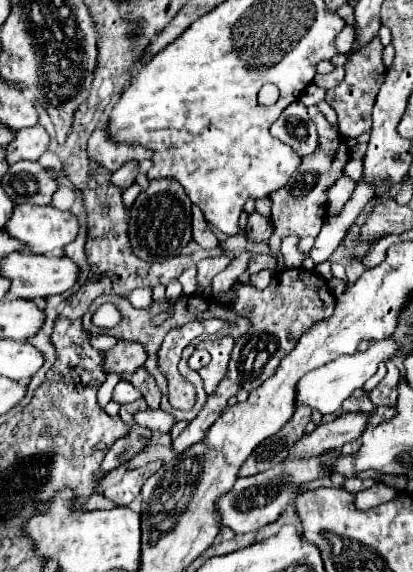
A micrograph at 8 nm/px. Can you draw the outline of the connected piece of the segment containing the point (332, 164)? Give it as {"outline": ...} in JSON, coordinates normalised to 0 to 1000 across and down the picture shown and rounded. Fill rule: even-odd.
{"outline":[[[768,184],[748,187],[748,201],[768,222],[772,233],[772,253],[768,260],[743,271],[729,285],[729,292],[719,295],[719,302],[709,302],[709,309],[700,313],[700,320],[671,334],[661,334],[651,341],[656,348],[656,386],[661,386],[661,411],[651,414],[651,435],[656,439],[676,439],[680,435],[680,421],[695,411],[714,411],[724,418],[734,414],[768,414],[787,379],[792,379],[792,334],[797,327],[806,327],[806,320],[831,309],[831,292],[845,281],[845,257],[840,247],[821,236],[821,226],[806,226],[787,201],[768,191]]]}

